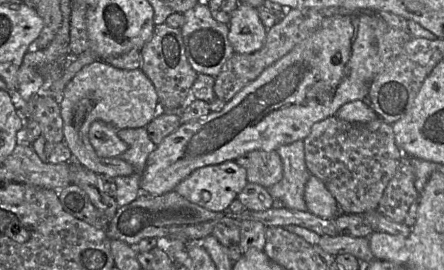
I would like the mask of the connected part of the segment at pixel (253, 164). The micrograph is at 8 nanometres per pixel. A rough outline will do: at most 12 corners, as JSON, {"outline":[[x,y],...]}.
{"outline":[[253,150],[236,161],[249,183],[269,188],[283,177],[276,150]]}

